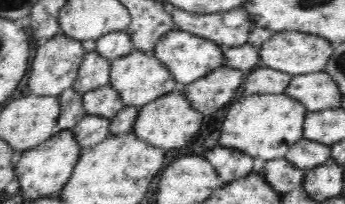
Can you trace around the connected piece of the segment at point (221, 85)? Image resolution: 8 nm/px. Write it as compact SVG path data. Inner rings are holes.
M225 63L207 74L207 77L198 79L181 88L189 104L203 113L213 115L215 111L223 109L237 93L243 83L243 75L237 69L225 67Z

